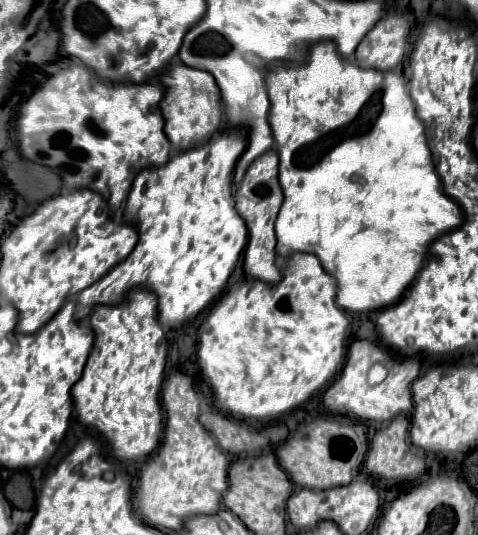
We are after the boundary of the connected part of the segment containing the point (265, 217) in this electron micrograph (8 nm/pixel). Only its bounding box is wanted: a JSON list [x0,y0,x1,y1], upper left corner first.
[236,150,282,284]

